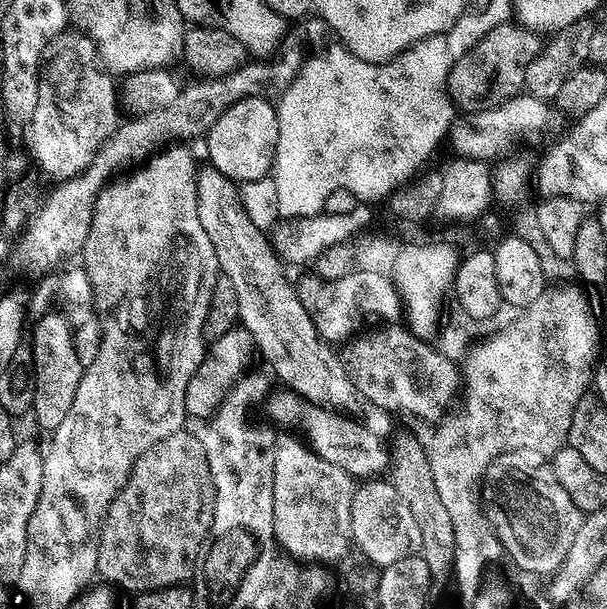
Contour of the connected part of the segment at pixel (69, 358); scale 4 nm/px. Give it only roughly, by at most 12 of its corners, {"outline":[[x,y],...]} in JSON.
{"outline":[[50,310],[30,329],[30,415],[61,426],[84,368],[73,325]]}

